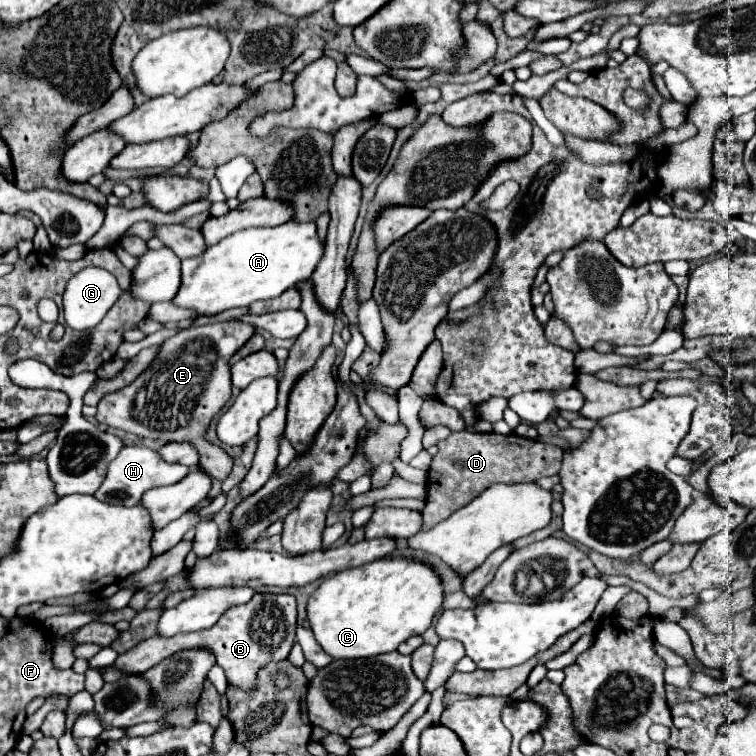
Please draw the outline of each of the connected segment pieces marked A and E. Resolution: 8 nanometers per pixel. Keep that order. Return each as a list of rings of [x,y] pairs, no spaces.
[[[286,222],[274,228],[248,228],[230,234],[228,238],[220,240],[218,244],[206,248],[202,256],[194,256],[190,260],[182,260],[182,284],[178,294],[174,296],[172,304],[178,308],[186,308],[196,312],[198,316],[218,314],[228,308],[250,306],[256,300],[270,300],[280,296],[284,290],[292,288],[300,280],[308,280],[320,262],[324,246],[318,240],[316,224],[300,224],[300,222]]]
[[[242,320],[178,332],[162,344],[160,354],[144,374],[126,388],[110,392],[100,400],[96,420],[108,428],[132,432],[140,438],[192,444],[200,454],[198,466],[208,472],[208,476],[222,482],[232,470],[232,458],[224,448],[206,438],[206,430],[210,420],[230,400],[230,358],[246,344],[246,340],[250,340],[252,334],[256,334],[256,326]]]

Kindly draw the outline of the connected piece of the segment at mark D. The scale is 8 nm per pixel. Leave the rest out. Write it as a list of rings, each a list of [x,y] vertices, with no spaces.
[[[452,432],[446,440],[440,440],[438,454],[428,472],[428,500],[422,512],[424,526],[432,528],[434,524],[446,520],[452,512],[472,502],[478,494],[482,494],[492,484],[520,484],[534,482],[542,476],[554,476],[562,464],[562,450],[550,450],[548,444],[540,444],[538,440],[520,438],[516,434],[500,436],[500,434],[474,434],[474,432]]]

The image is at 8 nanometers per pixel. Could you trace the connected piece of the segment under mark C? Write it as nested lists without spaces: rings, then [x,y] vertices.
[[[380,558],[328,576],[310,596],[306,612],[322,650],[336,660],[354,660],[392,652],[406,638],[424,634],[442,600],[442,582],[430,566],[406,558]]]

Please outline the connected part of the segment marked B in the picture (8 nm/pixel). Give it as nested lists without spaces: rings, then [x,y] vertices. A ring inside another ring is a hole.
[[[254,594],[250,602],[238,608],[230,608],[230,612],[222,614],[222,620],[214,624],[214,628],[192,632],[192,634],[178,634],[172,638],[152,636],[140,644],[136,644],[132,650],[120,654],[114,662],[116,668],[136,674],[146,672],[148,668],[156,666],[164,658],[182,652],[182,650],[194,650],[194,648],[206,648],[216,656],[216,664],[224,668],[228,684],[252,692],[256,688],[256,676],[258,672],[270,664],[286,660],[292,646],[296,642],[296,600],[288,594]]]

